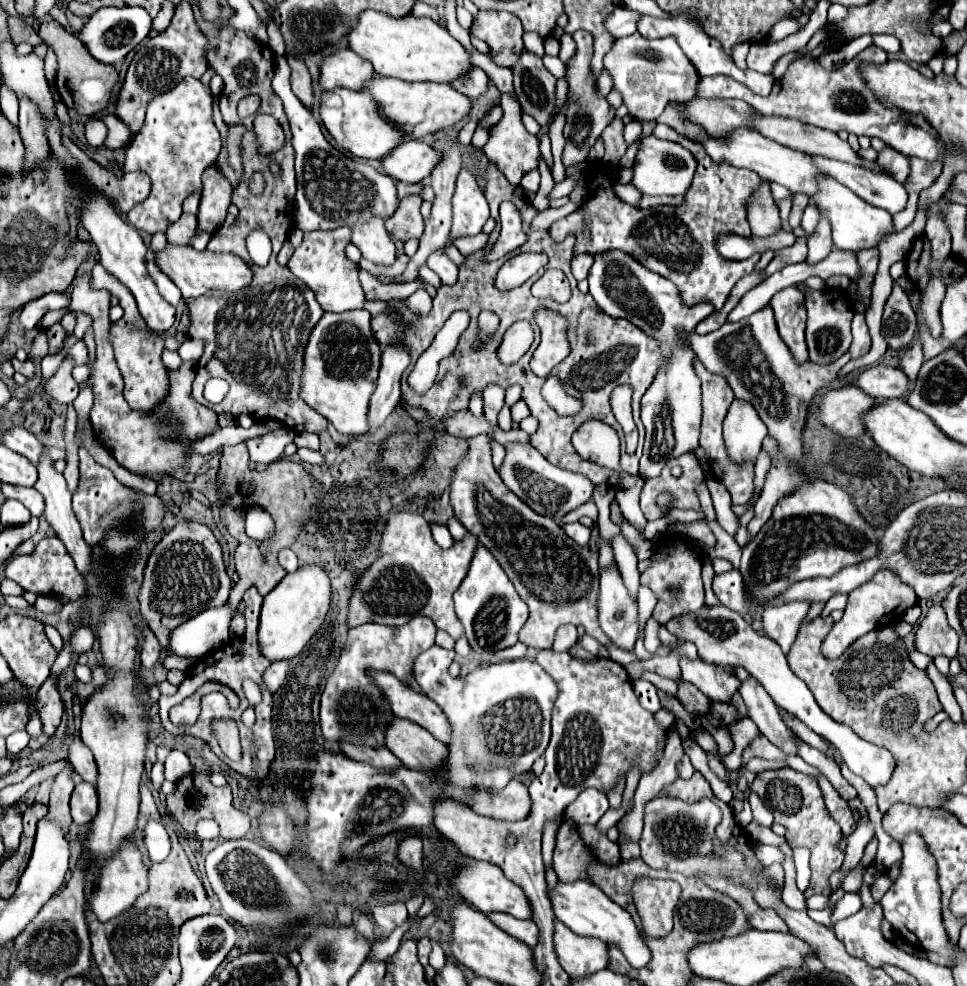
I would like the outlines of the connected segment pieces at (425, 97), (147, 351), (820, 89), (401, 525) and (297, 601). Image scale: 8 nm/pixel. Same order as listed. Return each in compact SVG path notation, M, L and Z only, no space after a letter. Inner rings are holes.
M376 76L372 78L366 88L372 98L378 102L380 112L386 120L392 120L398 124L398 128L404 134L412 134L416 138L422 138L426 134L434 134L442 128L452 128L460 120L464 120L470 114L472 102L462 92L452 90L450 84L434 84L434 82L404 82L396 78L384 78Z
M96 262L92 268L92 282L102 284L102 288L106 288L110 294L118 296L120 306L124 308L124 316L118 322L110 324L110 344L114 348L114 358L124 378L124 398L134 410L154 410L156 404L162 402L164 396L168 394L168 370L160 360L160 354L164 350L164 340L158 332L150 330L144 324L144 318L136 308L134 296L100 262Z
M868 46L862 54L856 56L856 60L852 60L844 68L828 72L828 70L820 68L814 62L814 58L804 56L804 58L794 60L790 64L786 74L780 78L780 84L776 80L768 98L752 94L750 88L744 88L744 84L740 84L736 80L728 80L728 76L706 76L706 78L702 78L700 88L696 90L696 96L710 98L710 100L714 100L714 98L718 98L718 100L738 98L738 100L748 102L754 110L758 110L764 116L792 118L792 120L800 120L804 124L812 124L812 126L826 128L826 130L832 130L832 132L846 130L846 132L852 132L856 136L868 136L868 138L876 136L876 138L884 140L886 144L890 144L892 148L896 148L898 152L902 152L906 156L918 156L918 158L924 158L924 160L944 158L948 154L948 148L946 148L944 142L938 142L930 132L920 130L918 126L912 126L910 122L906 122L898 108L886 108L884 104L880 104L880 100L876 100L876 96L870 94L870 90L864 86L864 80L860 76L856 62L878 62L878 64L882 64L886 60L888 60L887 53L882 48Z
M394 506L380 540L378 560L364 570L350 596L348 628L356 628L366 622L400 626L410 622L414 616L424 614L424 608L428 606L428 618L436 624L436 628L446 630L454 640L458 640L464 634L464 628L454 612L452 594L464 580L478 544L476 536L468 532L464 540L442 550L434 542L430 526L420 514L414 514L404 506Z
M304 564L296 572L286 574L278 586L264 596L262 612L260 612L260 650L266 658L286 660L294 658L302 652L302 648L312 640L312 636L320 630L326 612L330 606L330 580L324 568L316 564Z

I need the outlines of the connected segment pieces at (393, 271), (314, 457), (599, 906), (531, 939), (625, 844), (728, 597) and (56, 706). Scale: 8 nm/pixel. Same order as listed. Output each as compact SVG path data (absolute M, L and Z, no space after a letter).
M403 254L401 256L397 256L392 266L383 267L375 266L374 263L369 262L369 260L362 257L360 259L360 262L358 263L358 266L359 268L366 270L373 276L385 276L393 278L398 275L401 275L405 271L409 261L410 258L407 255Z
M298 448L297 454L303 462L319 465L319 466L328 466L326 459L323 456L320 456L318 451L313 451L307 448Z
M578 880L574 884L558 882L558 886L550 892L550 900L554 906L556 918L560 922L564 922L572 932L576 932L580 936L588 936L588 938L598 938L598 940L604 940L606 944L618 946L634 968L642 968L648 964L650 950L648 950L640 930L636 928L632 916L622 906L612 902L598 886L588 884L584 880Z
M490 912L488 918L498 926L502 928L504 932L508 932L510 936L522 940L524 944L528 944L530 948L536 946L536 940L538 940L538 928L532 920L518 920L514 916L508 916L508 914L498 914L498 912Z
M621 834L618 843L620 844L620 856L622 860L628 861L640 857L640 847L638 843L626 840Z
M730 570L730 572L718 574L714 578L712 588L714 588L714 594L720 600L720 604L724 604L726 608L730 608L734 612L740 612L740 616L762 610L762 604L760 604L760 608L756 608L756 604L748 604L748 596L744 596L744 582L740 576L740 570Z
M48 678L38 688L32 704L36 704L36 712L40 712L40 720L42 720L44 734L46 736L54 736L56 734L56 728L60 726L62 714L64 714L64 706L62 706L60 694L58 694L56 682Z

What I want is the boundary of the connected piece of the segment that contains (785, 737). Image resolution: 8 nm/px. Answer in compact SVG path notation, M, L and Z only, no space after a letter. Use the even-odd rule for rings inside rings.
M750 678L742 682L740 696L744 698L744 704L748 708L748 718L754 720L758 730L778 748L782 748L788 754L796 754L796 744L792 742L794 734L786 728L778 714L778 706L772 702L768 692L760 686L756 678Z

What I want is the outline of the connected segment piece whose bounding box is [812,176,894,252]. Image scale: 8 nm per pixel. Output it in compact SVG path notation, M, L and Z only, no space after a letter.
M832 176L820 178L820 192L816 196L812 196L812 200L818 204L820 214L824 214L830 220L832 236L834 236L834 242L838 248L852 250L852 252L858 252L864 248L878 248L878 244L884 238L894 234L894 222L886 210L864 202L850 188L836 182Z

